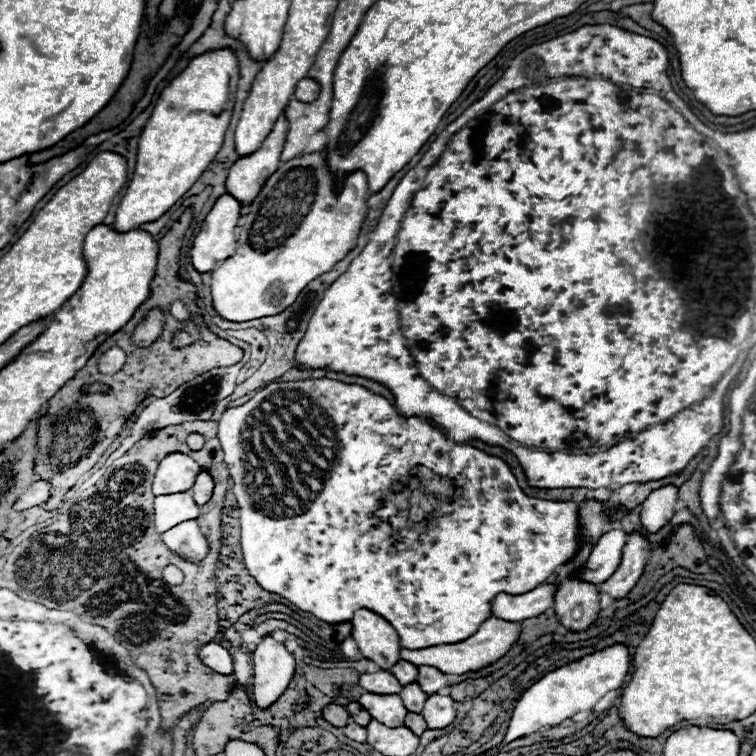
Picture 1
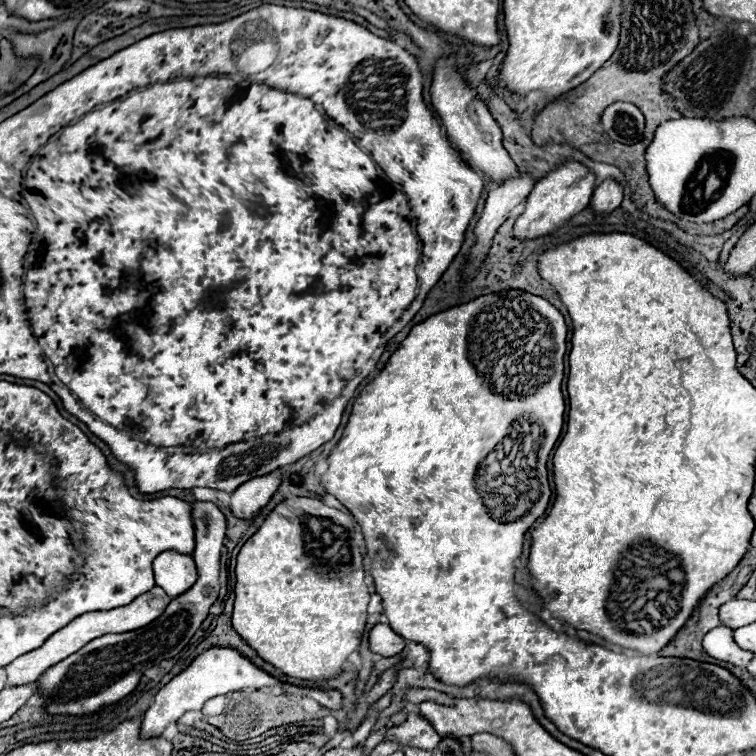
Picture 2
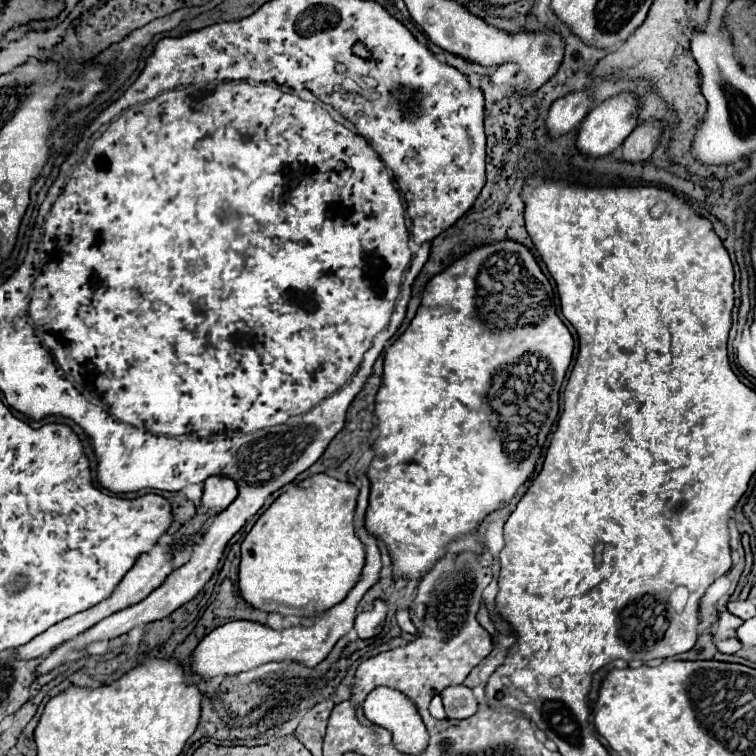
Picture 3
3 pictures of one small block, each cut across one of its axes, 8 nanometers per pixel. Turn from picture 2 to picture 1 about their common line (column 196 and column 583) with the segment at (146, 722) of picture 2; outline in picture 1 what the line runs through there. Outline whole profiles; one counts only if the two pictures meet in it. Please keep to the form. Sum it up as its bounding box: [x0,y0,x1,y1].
[502,642,632,744]

